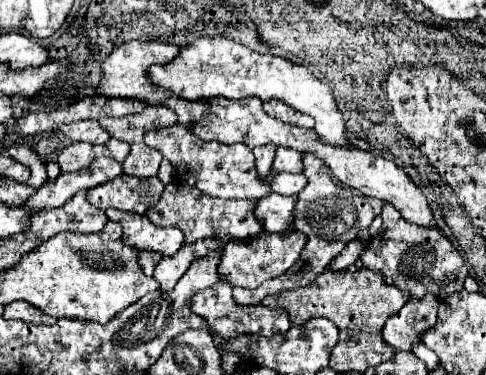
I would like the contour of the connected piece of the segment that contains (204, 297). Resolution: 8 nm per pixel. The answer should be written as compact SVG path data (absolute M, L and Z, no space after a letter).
M217 282L211 288L205 288L201 292L197 292L191 298L191 312L201 316L211 330L221 336L223 340L229 338L237 338L241 334L261 334L261 336L273 336L273 334L283 334L291 328L291 320L289 314L283 308L267 308L263 304L253 304L253 306L241 306L233 300L231 294L231 284L227 282Z

